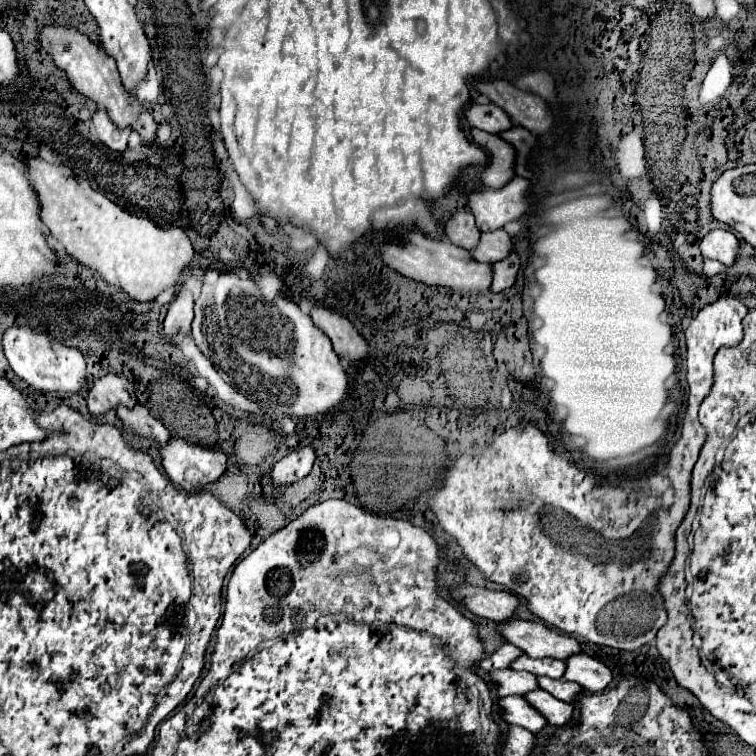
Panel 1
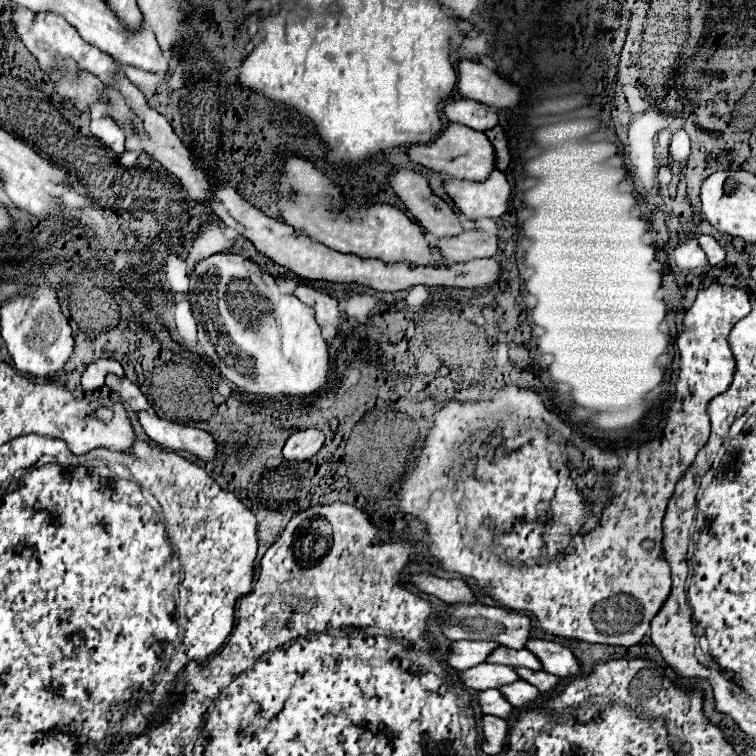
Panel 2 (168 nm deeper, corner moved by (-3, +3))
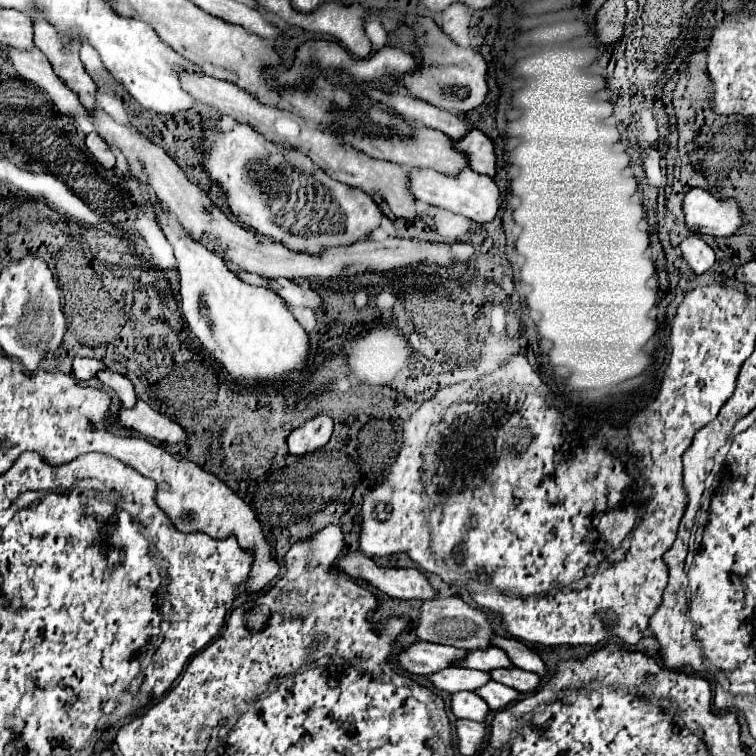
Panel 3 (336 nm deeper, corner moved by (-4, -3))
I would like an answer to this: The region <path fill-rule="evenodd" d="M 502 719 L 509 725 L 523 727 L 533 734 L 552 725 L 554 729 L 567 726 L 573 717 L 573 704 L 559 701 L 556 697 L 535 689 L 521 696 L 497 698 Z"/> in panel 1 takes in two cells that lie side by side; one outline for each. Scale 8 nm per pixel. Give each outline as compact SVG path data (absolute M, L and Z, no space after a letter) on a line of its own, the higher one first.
M535 689L522 696L524 700L534 707L538 714L543 715L548 724L554 729L567 726L573 717L573 704L559 701L556 697L543 691Z
M510 695L497 698L497 707L502 710L502 719L506 723L523 727L533 734L539 733L549 725L543 715L538 714L538 711L521 696Z

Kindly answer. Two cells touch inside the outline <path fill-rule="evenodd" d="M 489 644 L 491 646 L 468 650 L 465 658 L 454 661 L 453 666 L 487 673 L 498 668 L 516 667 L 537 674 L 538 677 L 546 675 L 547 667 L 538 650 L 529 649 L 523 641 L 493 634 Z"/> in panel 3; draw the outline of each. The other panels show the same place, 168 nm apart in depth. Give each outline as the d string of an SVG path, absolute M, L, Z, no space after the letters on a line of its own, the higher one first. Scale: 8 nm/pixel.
M493 634L493 636L490 636L489 644L502 650L508 656L513 667L532 672L537 674L538 677L546 675L547 667L540 658L538 650L529 649L523 641L511 638L511 636Z
M488 646L468 650L465 658L454 661L453 666L489 673L490 670L513 667L513 664L509 662L508 656L502 650L496 649L494 646Z

